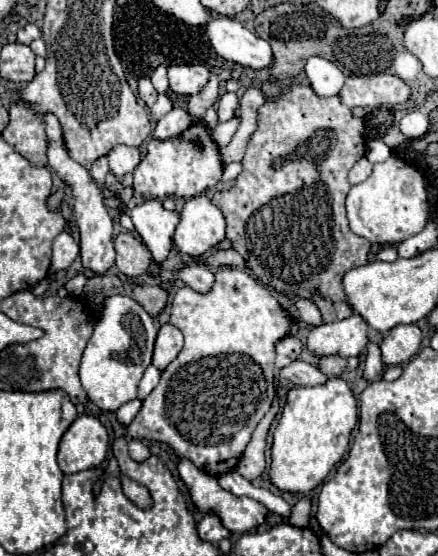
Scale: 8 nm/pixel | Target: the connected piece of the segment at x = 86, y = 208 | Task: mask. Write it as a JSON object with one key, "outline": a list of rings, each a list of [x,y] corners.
{"outline":[[[46,115],[46,135],[50,139],[48,145],[48,167],[54,169],[54,173],[58,175],[58,179],[62,179],[62,183],[66,183],[74,195],[74,217],[78,221],[78,229],[80,229],[80,257],[82,257],[82,267],[84,273],[88,275],[104,275],[112,265],[114,265],[114,247],[112,247],[112,233],[114,233],[114,223],[112,217],[106,209],[106,205],[102,203],[102,195],[98,191],[98,187],[94,185],[94,179],[88,175],[88,171],[74,163],[66,149],[64,149],[64,141],[62,141],[62,129],[58,125],[58,119],[54,115]]]}

